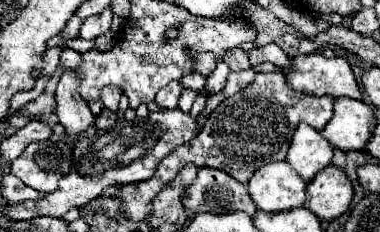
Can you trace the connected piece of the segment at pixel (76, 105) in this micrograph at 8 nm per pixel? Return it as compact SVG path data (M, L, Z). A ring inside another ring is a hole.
M65 70L57 90L55 90L55 114L59 116L59 124L65 126L65 134L71 138L71 144L93 124L93 114L85 100L81 100L77 92L77 76L73 70Z

